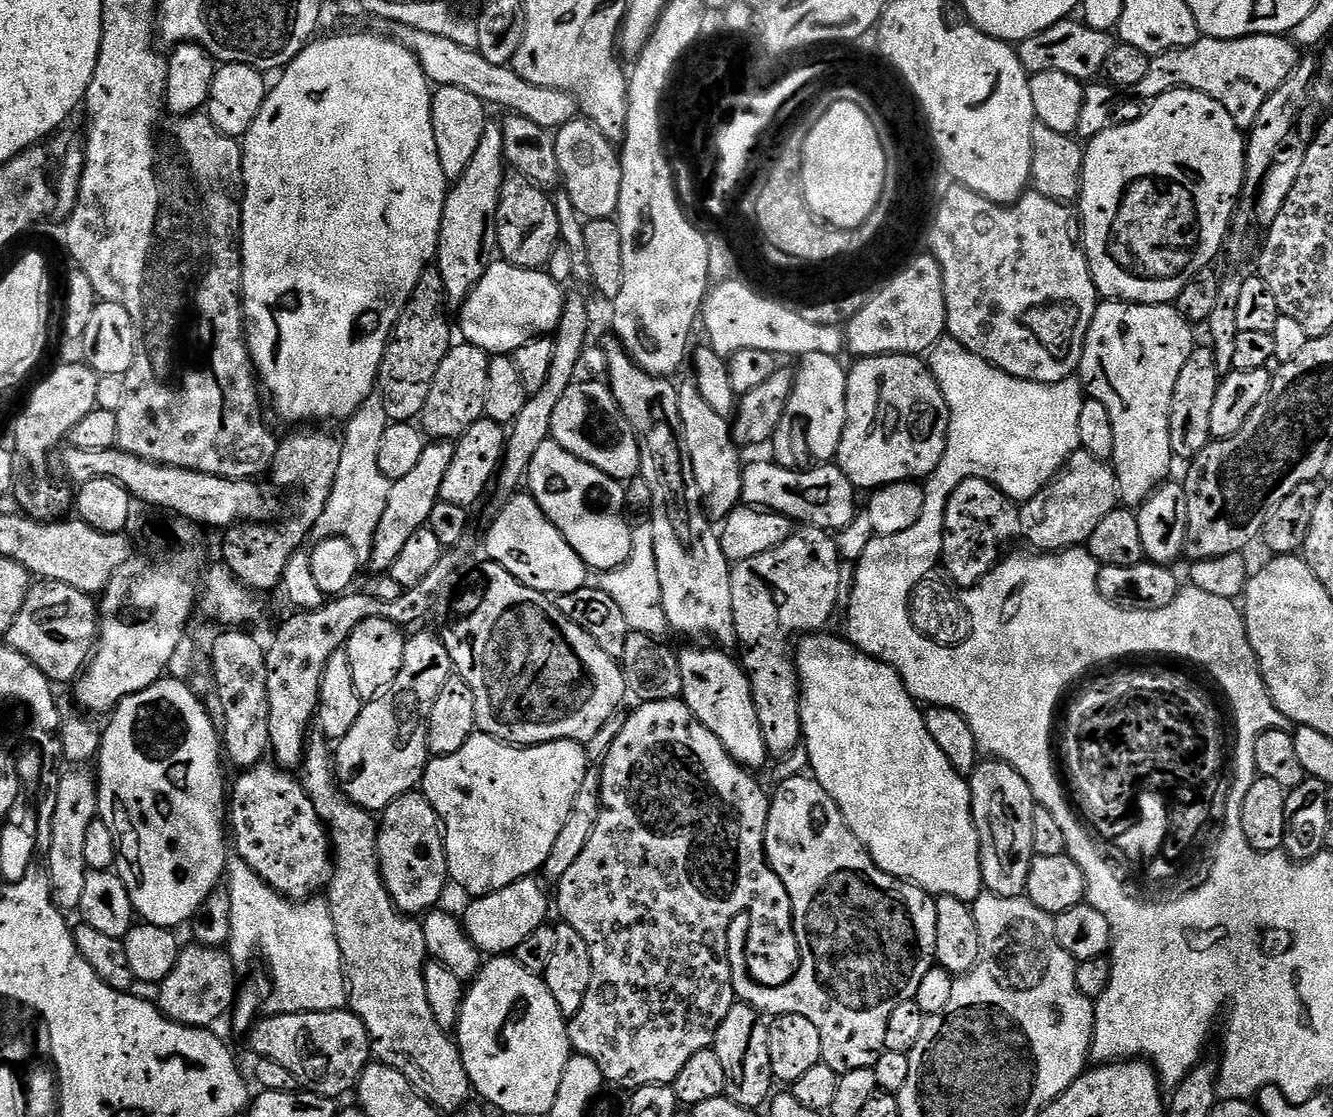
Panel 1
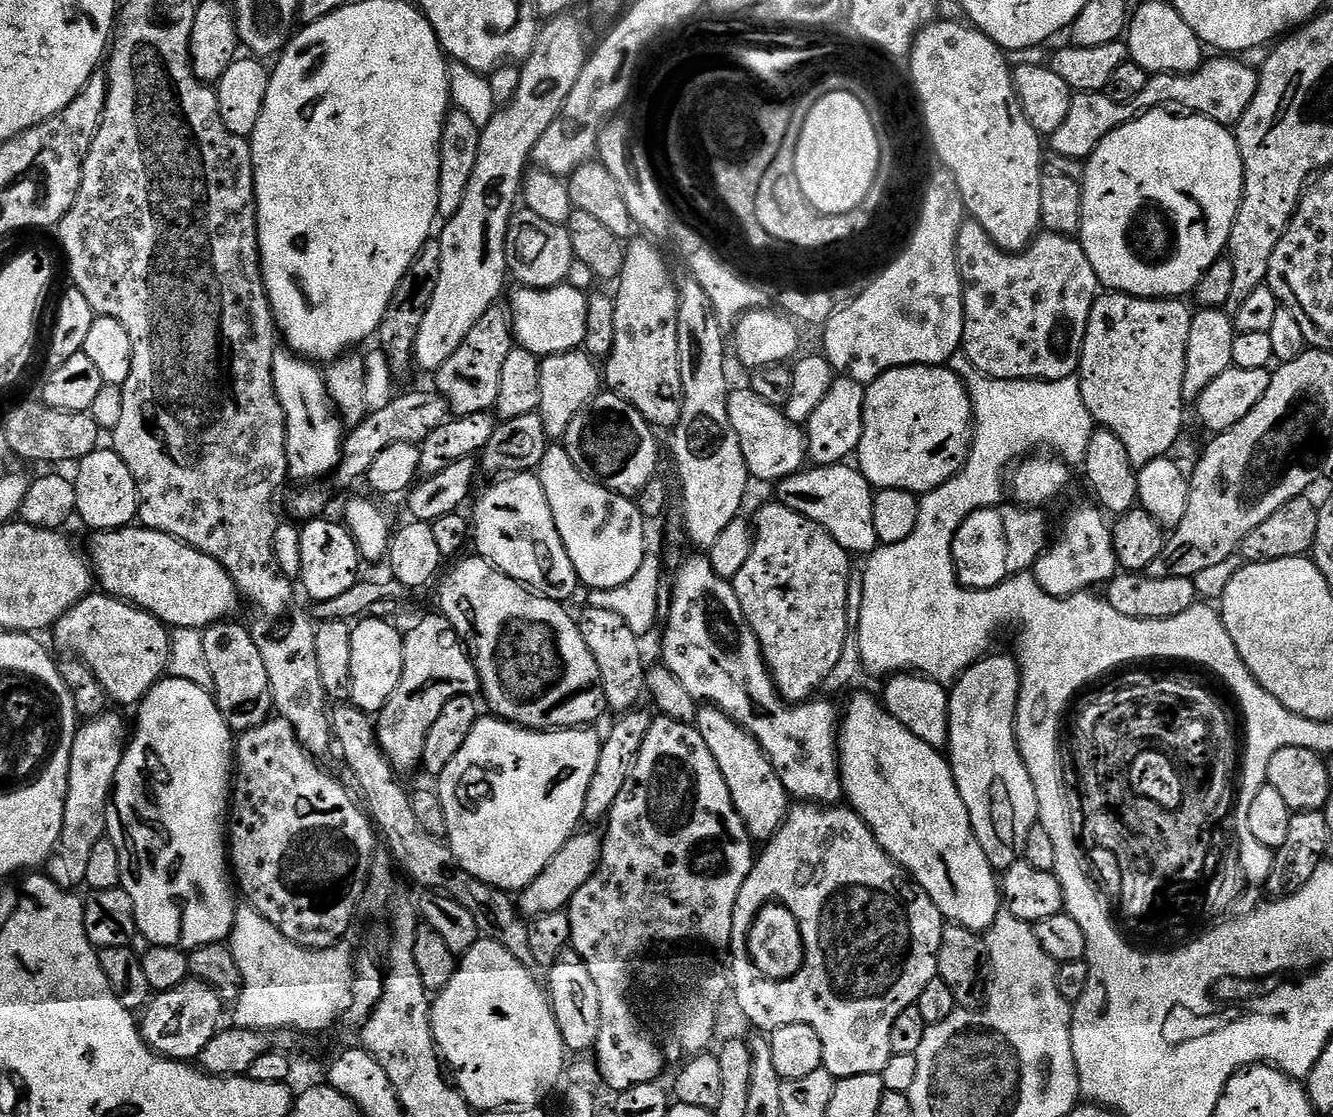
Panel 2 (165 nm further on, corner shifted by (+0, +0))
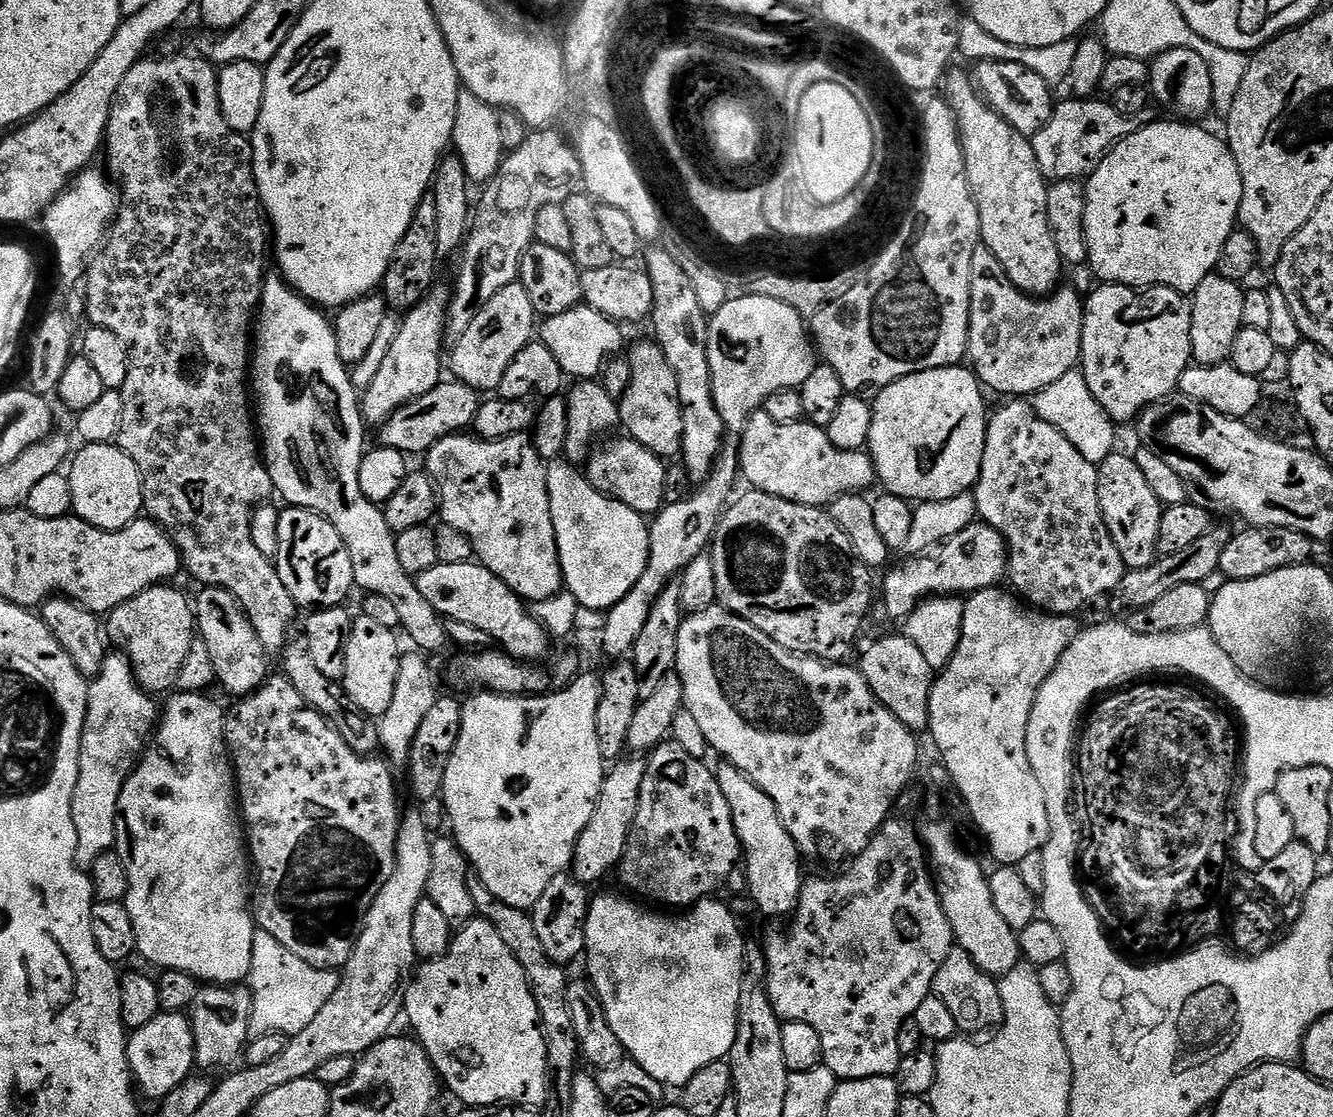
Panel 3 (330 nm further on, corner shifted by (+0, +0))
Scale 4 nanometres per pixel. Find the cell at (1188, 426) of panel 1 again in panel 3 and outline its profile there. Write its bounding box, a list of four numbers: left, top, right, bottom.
[1190,274,1245,366]

